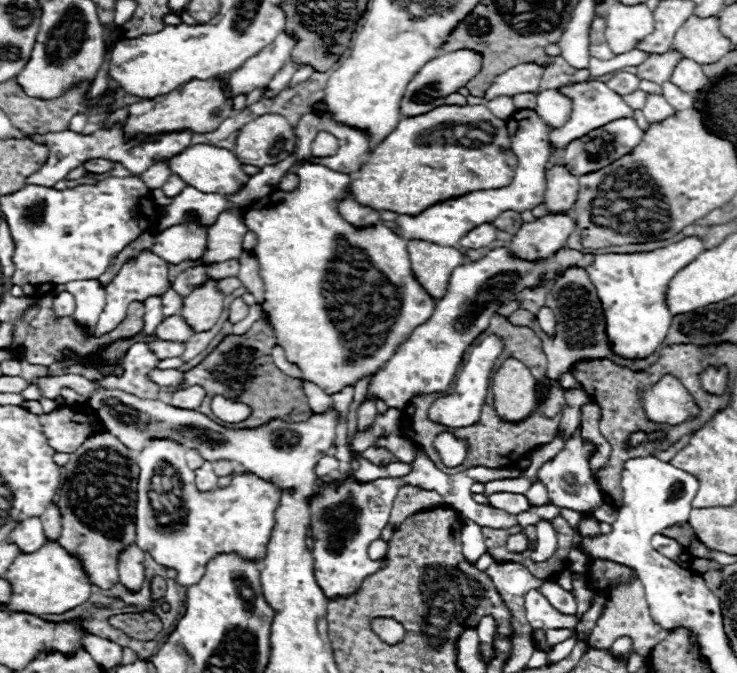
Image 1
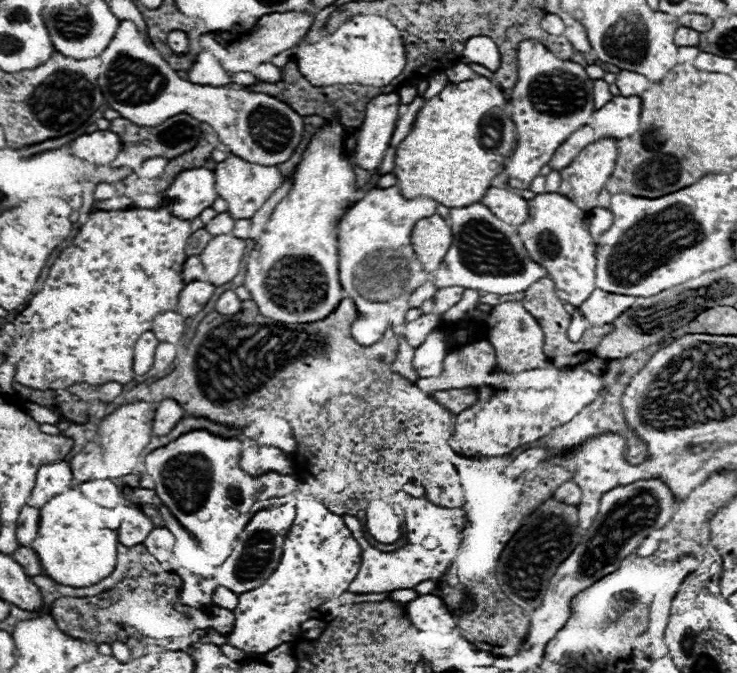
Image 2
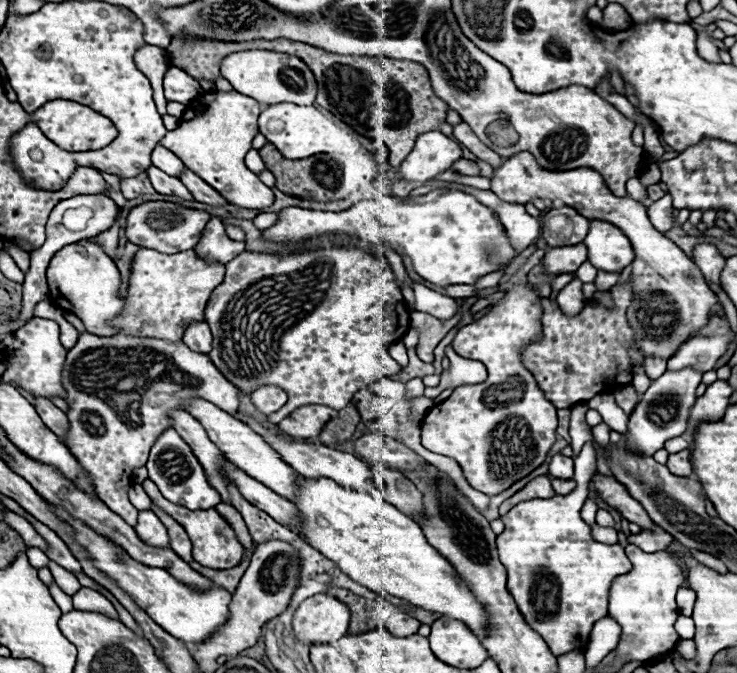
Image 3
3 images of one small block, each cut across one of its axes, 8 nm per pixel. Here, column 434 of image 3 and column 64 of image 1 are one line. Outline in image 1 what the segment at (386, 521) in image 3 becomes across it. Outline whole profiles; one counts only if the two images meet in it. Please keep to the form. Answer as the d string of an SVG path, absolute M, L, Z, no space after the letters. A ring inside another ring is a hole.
M48 542L34 554L20 554L12 562L4 578L12 586L12 600L8 608L36 616L64 614L84 604L90 598L92 590L92 584L88 584L88 578L80 568L80 560L76 560L76 556L68 556L68 552L60 548L60 544L48 544Z

